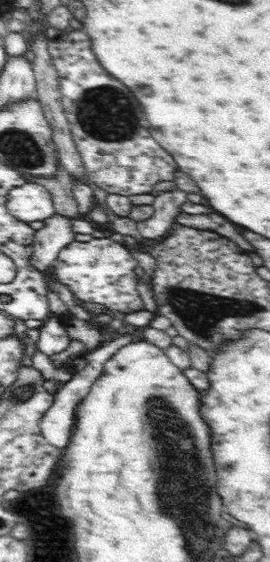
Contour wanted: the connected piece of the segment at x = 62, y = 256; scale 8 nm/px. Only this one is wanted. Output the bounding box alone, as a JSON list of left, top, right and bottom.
[53,237,144,314]

